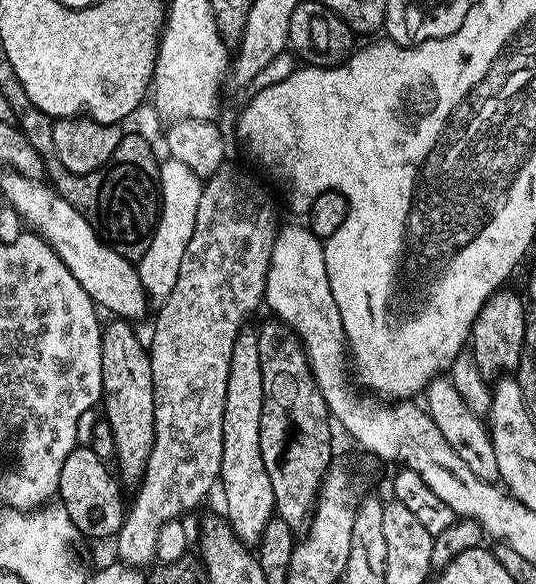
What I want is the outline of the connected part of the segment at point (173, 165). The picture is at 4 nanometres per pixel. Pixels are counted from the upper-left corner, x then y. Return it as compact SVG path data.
M169 158L160 165L161 183L159 185L159 215L153 237L147 246L147 254L136 261L135 271L145 287L146 293L160 302L175 290L175 278L179 278L179 262L183 262L183 250L191 242L195 230L195 218L199 210L202 181L183 162Z

